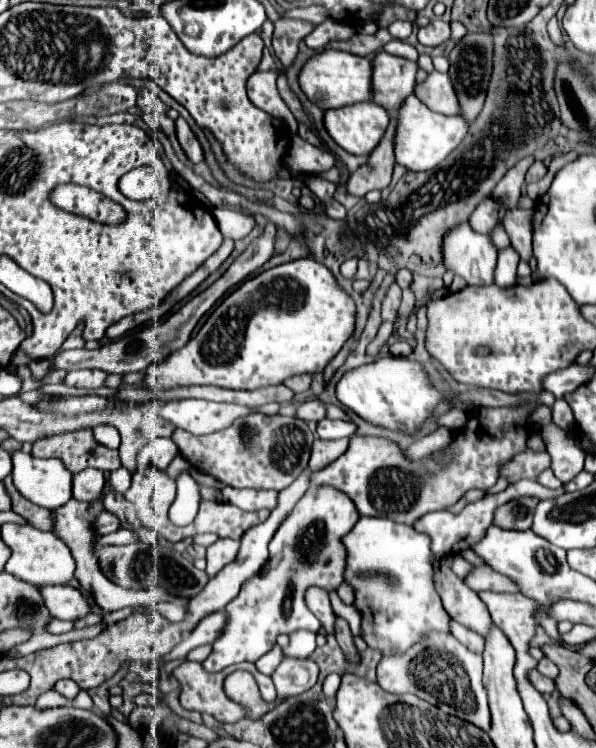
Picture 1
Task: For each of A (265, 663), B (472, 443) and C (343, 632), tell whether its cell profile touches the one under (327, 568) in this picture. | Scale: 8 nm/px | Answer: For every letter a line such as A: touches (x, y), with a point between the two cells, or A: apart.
A: touches (263, 655)
B: touches (343, 492)
C: apart

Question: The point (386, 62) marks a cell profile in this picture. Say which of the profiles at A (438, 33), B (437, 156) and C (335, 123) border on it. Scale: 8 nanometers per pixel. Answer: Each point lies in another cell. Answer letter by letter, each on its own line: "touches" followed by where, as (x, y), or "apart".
A: apart
B: touches (403, 103)
C: touches (381, 106)

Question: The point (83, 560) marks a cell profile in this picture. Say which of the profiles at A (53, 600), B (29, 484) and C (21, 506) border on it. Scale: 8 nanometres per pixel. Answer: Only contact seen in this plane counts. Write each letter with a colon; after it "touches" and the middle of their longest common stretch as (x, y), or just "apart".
A: touches (83, 591)
B: touches (63, 505)
C: touches (54, 521)

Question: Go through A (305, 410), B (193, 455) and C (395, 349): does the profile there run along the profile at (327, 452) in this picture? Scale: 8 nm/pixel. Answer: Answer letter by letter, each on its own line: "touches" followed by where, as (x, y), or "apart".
A: apart
B: touches (310, 452)
C: apart

